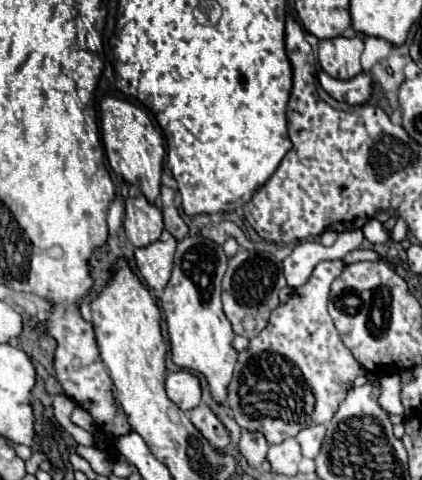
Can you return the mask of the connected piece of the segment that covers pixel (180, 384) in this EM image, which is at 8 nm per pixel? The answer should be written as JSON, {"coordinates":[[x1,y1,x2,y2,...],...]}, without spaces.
{"coordinates":[[186,369,166,375,166,393,182,411,190,411,202,401,200,379]]}

